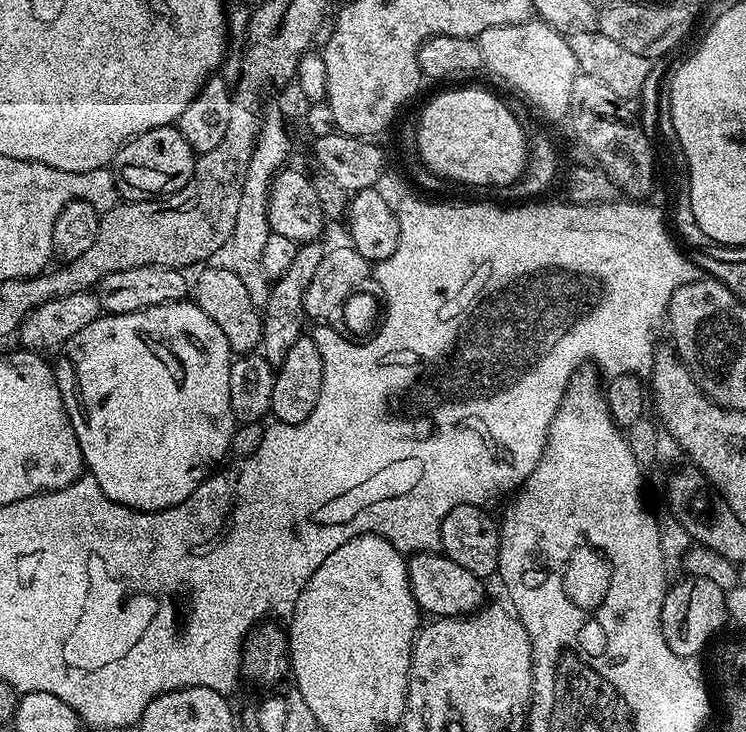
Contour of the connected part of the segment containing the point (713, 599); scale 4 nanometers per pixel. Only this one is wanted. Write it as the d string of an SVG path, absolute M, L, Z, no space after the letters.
M685 575L675 581L665 591L662 602L662 634L666 638L666 646L674 650L674 654L685 658L696 656L708 644L708 639L726 624L724 606L725 589L714 586L710 578Z

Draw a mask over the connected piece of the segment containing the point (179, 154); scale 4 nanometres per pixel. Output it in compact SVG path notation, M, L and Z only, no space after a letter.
M167 124L161 128L150 130L141 136L135 136L121 146L110 165L112 176L116 179L116 191L125 201L151 200L161 196L169 196L194 174L197 153L193 152L190 142L182 138L179 127Z

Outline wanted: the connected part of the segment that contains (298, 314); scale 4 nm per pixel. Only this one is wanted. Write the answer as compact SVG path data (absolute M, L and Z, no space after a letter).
M320 242L299 245L294 254L294 262L290 262L290 266L286 268L286 274L277 277L268 289L268 301L262 309L262 338L258 349L259 355L263 356L268 364L278 366L286 362L286 353L289 352L290 346L294 346L294 342L298 342L298 338L305 335L304 299L314 278L314 270L322 266L326 251L325 245L322 245Z

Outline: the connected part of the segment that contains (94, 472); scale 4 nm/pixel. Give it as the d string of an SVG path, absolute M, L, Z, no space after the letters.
M191 299L150 306L146 310L126 314L101 314L97 320L90 322L90 326L82 326L82 330L78 330L74 338L67 340L59 349L58 355L60 357L54 360L58 390L62 394L66 414L74 426L87 475L94 477L98 486L102 486L104 493L114 502L125 504L128 508L137 508L140 512L157 512L163 508L178 506L178 502L186 502L186 498L194 494L199 484L208 479L210 470L221 463L219 460L224 455L229 455L232 434L238 424L232 416L230 406L230 368L234 353L226 342L226 334L222 334L216 323L207 314L202 314L200 307Z

